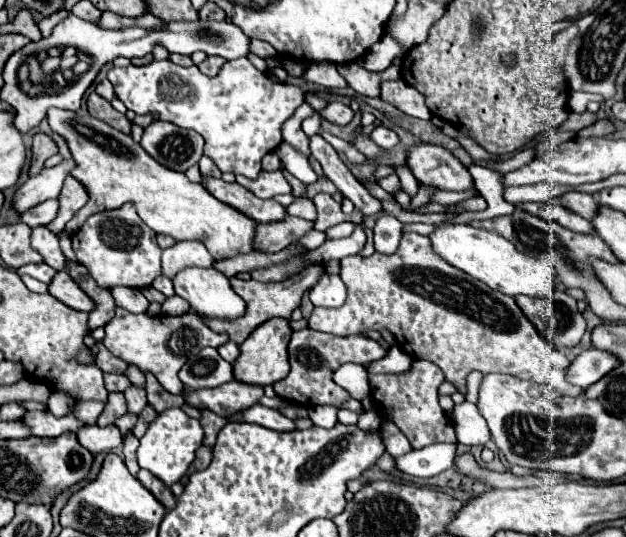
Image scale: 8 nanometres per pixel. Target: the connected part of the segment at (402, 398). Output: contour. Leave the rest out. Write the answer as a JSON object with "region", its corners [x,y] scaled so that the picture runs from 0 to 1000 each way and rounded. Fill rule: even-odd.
{"region":[[[660,672],[653,695],[618,695],[589,702],[593,736],[609,762],[625,762],[631,791],[657,821],[660,836],[673,836],[692,825],[730,825],[730,806],[711,765],[701,758],[701,717],[711,698],[692,672]]]}

